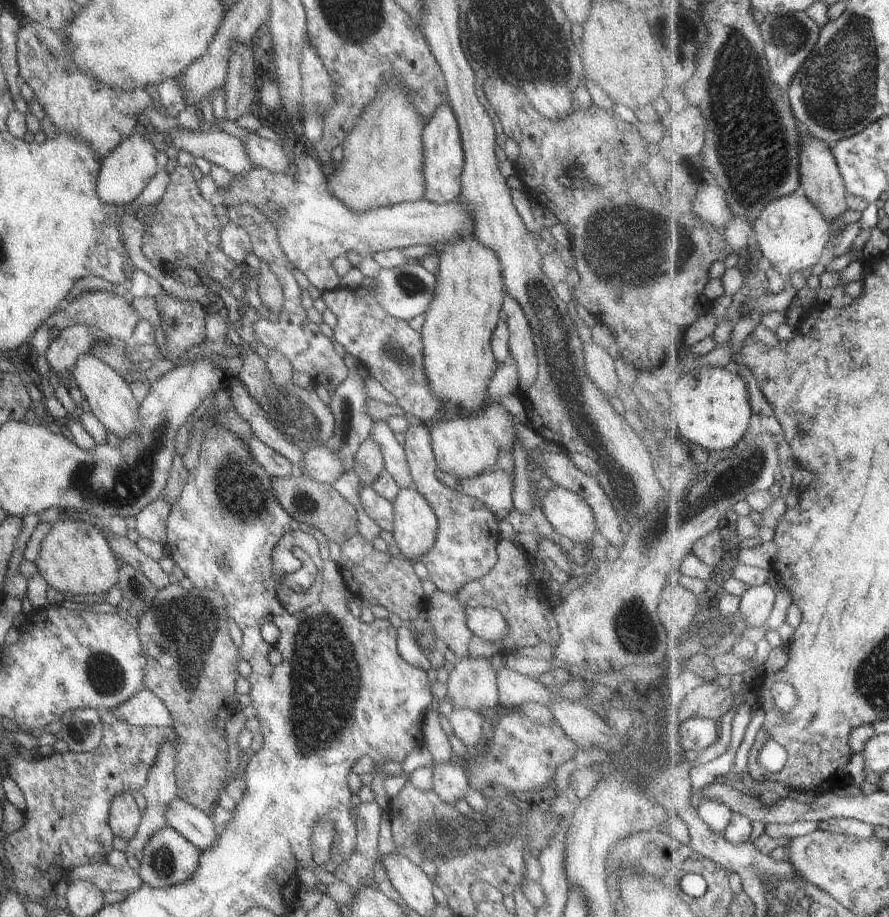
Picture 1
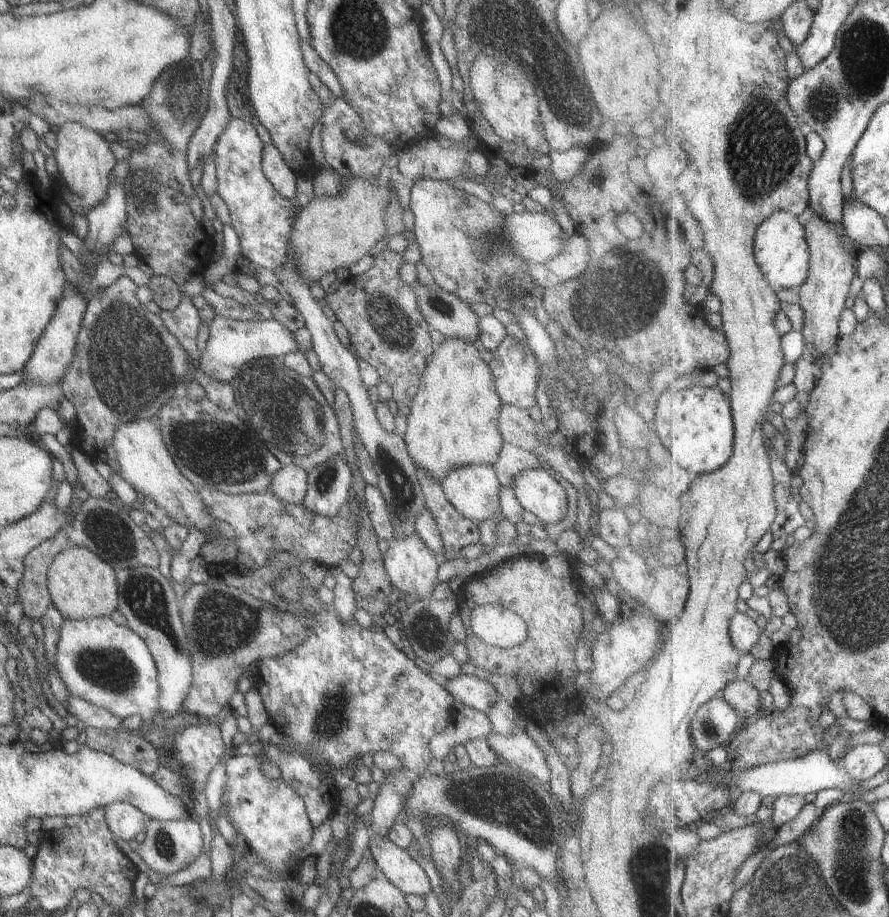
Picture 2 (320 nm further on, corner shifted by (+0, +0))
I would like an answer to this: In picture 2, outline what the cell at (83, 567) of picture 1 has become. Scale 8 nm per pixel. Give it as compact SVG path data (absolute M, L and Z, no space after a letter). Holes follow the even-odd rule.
M71 547L55 555L46 570L46 587L52 606L65 619L109 617L117 609L114 570L103 559L83 547Z

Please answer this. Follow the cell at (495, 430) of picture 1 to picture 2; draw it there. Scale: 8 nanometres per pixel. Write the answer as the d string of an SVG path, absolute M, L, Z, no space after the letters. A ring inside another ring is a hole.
M465 465L455 467L443 475L440 480L442 493L449 504L463 515L463 518L477 524L487 518L499 517L500 509L497 501L497 492L500 484L492 465Z

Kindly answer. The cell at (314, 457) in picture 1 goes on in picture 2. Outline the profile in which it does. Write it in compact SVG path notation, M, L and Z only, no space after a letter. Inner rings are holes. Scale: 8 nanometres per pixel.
M287 463L273 474L267 488L277 500L290 505L301 505L306 491L306 472Z

